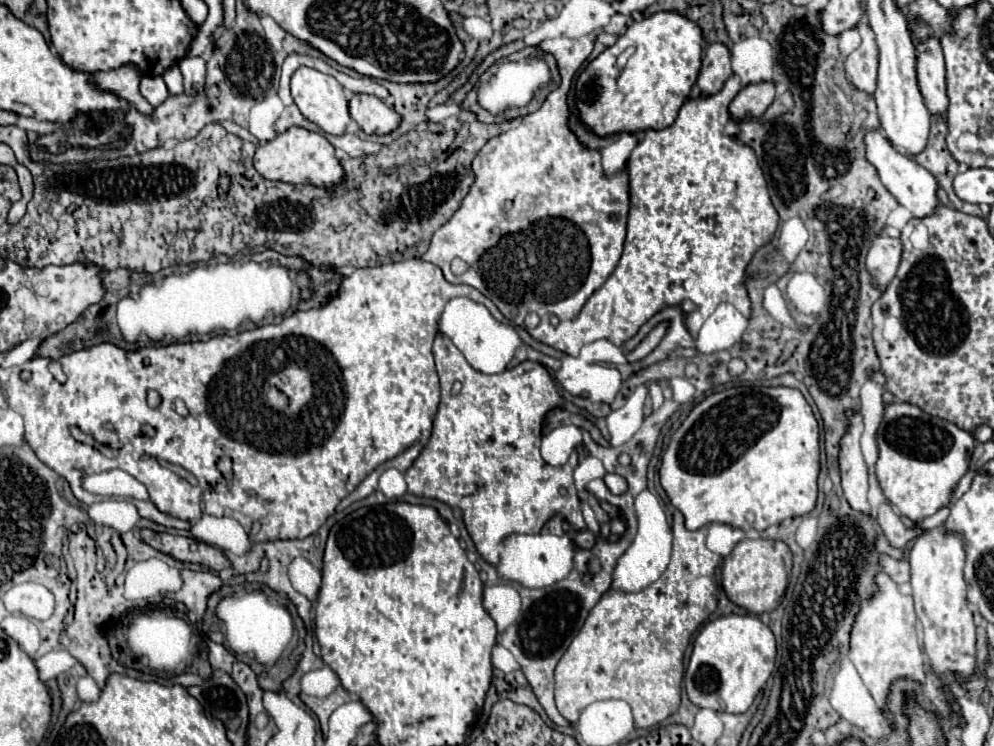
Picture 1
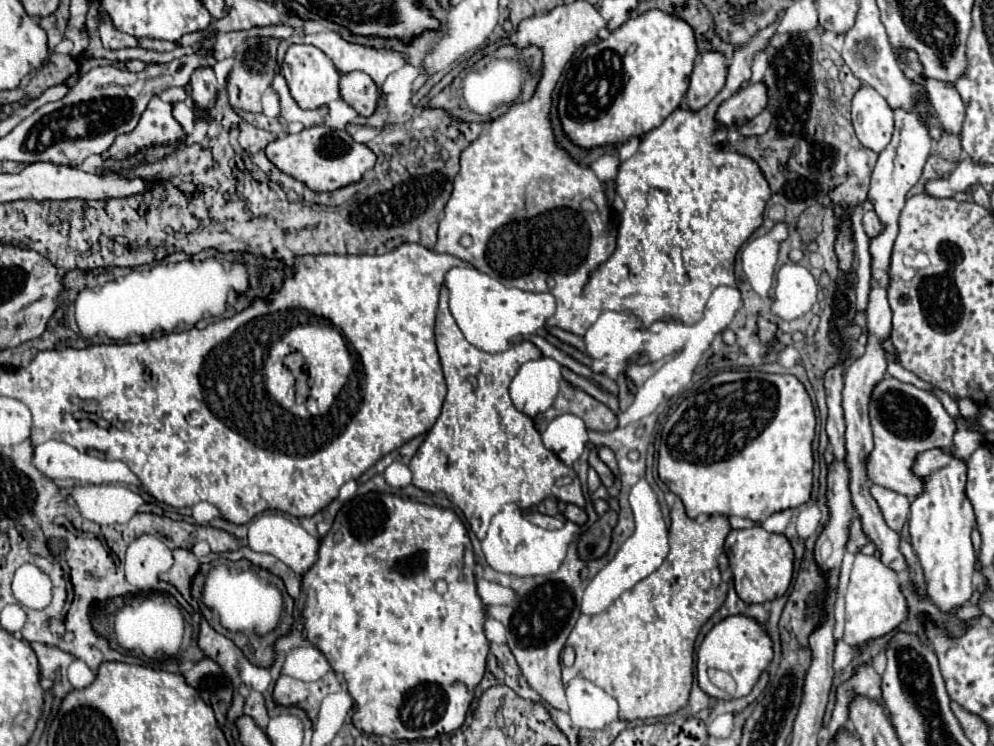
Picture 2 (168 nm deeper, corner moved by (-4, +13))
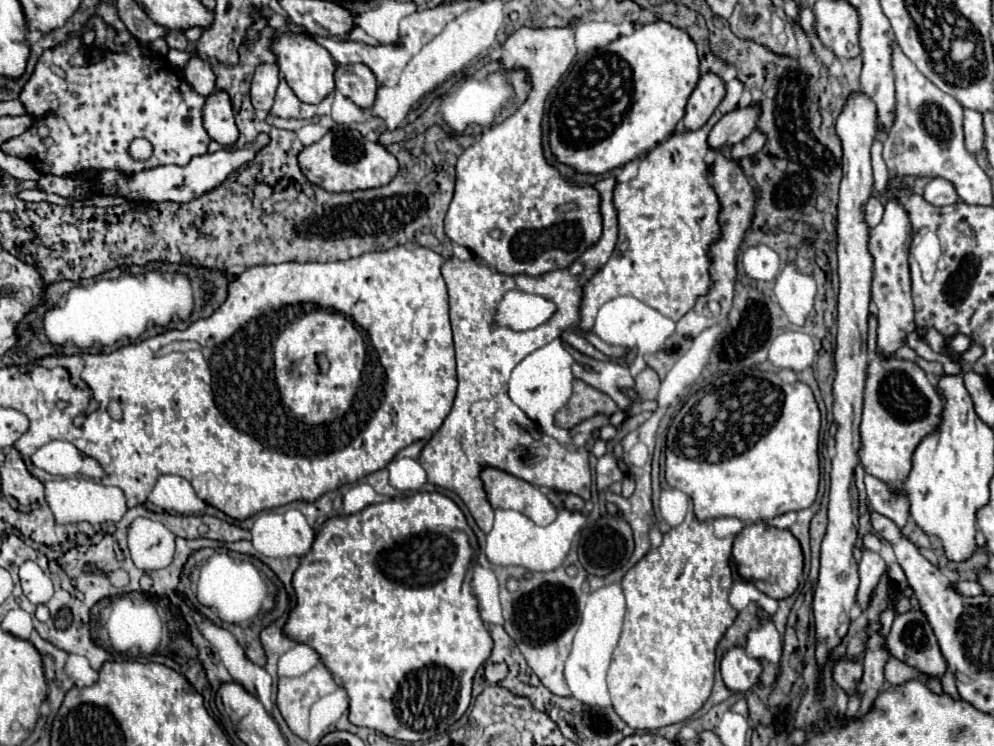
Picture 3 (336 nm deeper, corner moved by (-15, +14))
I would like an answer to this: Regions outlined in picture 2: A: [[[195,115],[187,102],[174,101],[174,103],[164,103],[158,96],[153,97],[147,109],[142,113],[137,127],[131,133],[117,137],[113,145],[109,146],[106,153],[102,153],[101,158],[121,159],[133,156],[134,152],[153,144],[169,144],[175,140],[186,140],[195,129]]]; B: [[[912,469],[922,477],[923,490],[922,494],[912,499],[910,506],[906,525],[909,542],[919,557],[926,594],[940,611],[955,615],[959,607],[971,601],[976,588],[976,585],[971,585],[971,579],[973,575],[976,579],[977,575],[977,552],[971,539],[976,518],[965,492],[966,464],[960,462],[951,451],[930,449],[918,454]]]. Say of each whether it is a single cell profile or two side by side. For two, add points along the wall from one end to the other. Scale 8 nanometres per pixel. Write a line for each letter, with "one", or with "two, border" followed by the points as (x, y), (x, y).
A: two, border (172, 103), (170, 112), (186, 136)
B: one

